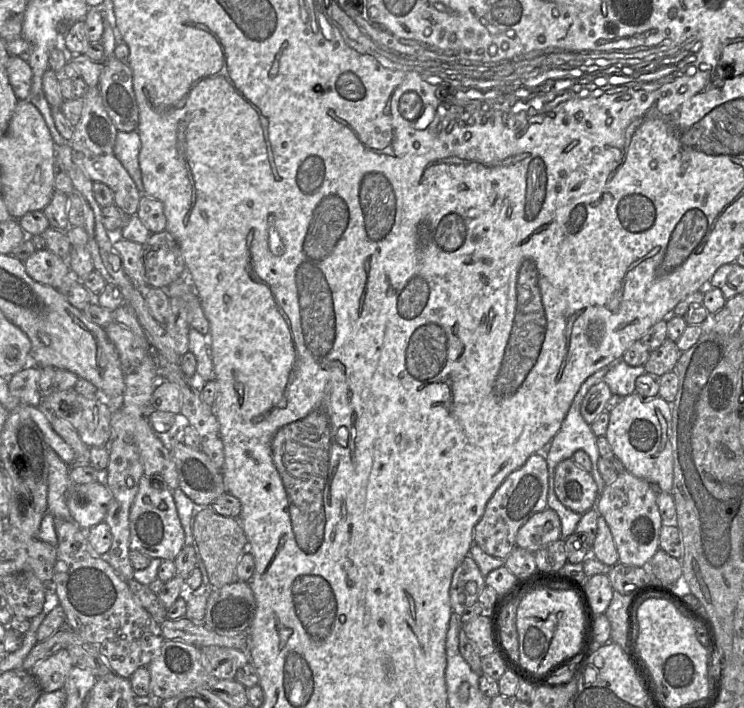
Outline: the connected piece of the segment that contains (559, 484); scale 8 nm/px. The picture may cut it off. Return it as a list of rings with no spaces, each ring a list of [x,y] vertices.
[[[572,459],[561,461],[554,472],[554,491],[568,509],[584,514],[596,508],[598,487],[592,474]]]

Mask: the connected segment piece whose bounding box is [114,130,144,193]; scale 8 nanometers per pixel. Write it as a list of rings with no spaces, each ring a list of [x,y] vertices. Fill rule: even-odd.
[[[137,130],[117,132],[114,154],[135,182],[137,189],[142,193],[144,188],[138,160],[140,147],[141,141]]]

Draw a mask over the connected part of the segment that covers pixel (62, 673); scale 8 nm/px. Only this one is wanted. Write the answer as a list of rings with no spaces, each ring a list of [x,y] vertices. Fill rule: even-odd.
[[[62,648],[35,664],[29,672],[37,680],[43,692],[54,692],[63,689],[68,674],[74,666],[69,651],[67,648]]]

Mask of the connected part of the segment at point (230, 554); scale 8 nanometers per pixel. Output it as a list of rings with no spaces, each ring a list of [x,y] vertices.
[[[211,507],[203,509],[193,519],[194,545],[205,565],[213,588],[221,588],[236,580],[236,568],[242,555],[247,551],[247,538],[237,518],[222,516]]]

